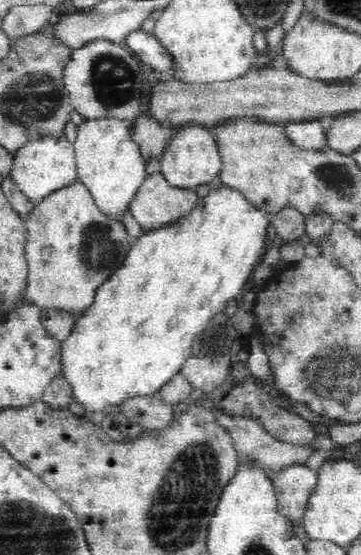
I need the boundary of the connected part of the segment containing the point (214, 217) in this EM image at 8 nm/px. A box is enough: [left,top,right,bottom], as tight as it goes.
[61,183,271,412]

